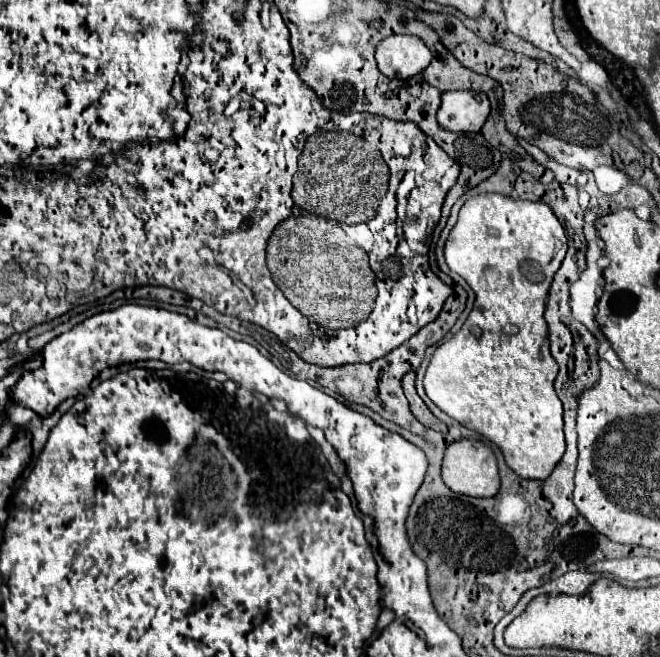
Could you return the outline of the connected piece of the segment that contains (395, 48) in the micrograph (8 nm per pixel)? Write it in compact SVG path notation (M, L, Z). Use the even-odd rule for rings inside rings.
M391 35L377 45L375 59L383 75L409 79L423 73L423 69L431 63L433 55L421 37Z

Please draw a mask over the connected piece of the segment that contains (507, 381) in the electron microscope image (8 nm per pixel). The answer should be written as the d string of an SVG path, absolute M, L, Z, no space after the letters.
M479 193L473 195L465 201L465 205L459 211L459 221L457 225L451 229L449 239L445 243L445 259L451 271L455 271L457 275L461 275L471 289L475 291L477 299L475 299L475 307L471 311L471 315L467 317L465 325L459 329L459 333L455 333L449 341L441 343L433 357L431 363L427 367L425 379L423 379L423 387L427 397L441 409L445 411L449 417L453 417L455 421L459 421L461 425L465 425L467 429L473 429L481 435L485 435L487 439L491 439L495 445L501 447L507 465L523 479L545 479L549 477L549 473L553 471L553 467L561 461L563 453L565 453L565 437L563 437L563 405L553 389L553 381L557 377L557 363L549 353L549 339L547 339L547 323L543 319L543 311L545 311L545 295L549 293L549 287L553 283L553 277L557 273L557 269L561 267L561 261L567 253L567 237L565 237L565 229L559 223L559 219L555 217L555 213L551 213L551 207L545 203L531 203L531 201L521 201L521 199L511 199L507 195L499 195L499 193Z

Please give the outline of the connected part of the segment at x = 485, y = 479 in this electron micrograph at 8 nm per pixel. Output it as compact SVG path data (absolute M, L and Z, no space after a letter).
M461 439L447 447L445 459L443 459L443 481L449 489L471 495L471 497L495 497L501 489L501 477L497 459L489 445L477 441L477 439Z

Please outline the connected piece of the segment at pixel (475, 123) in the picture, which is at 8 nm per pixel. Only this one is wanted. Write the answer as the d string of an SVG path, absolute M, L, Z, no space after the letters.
M447 91L441 95L437 121L447 131L477 133L489 117L491 105L485 93Z

